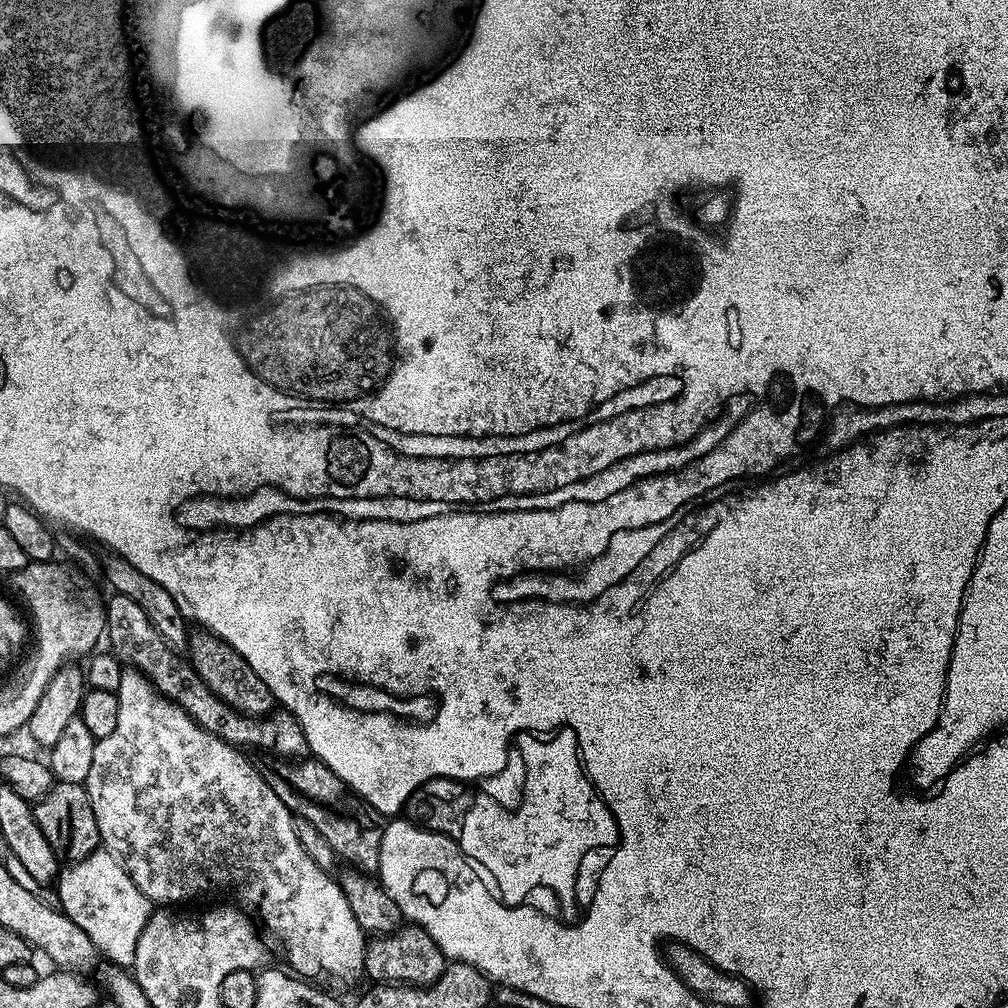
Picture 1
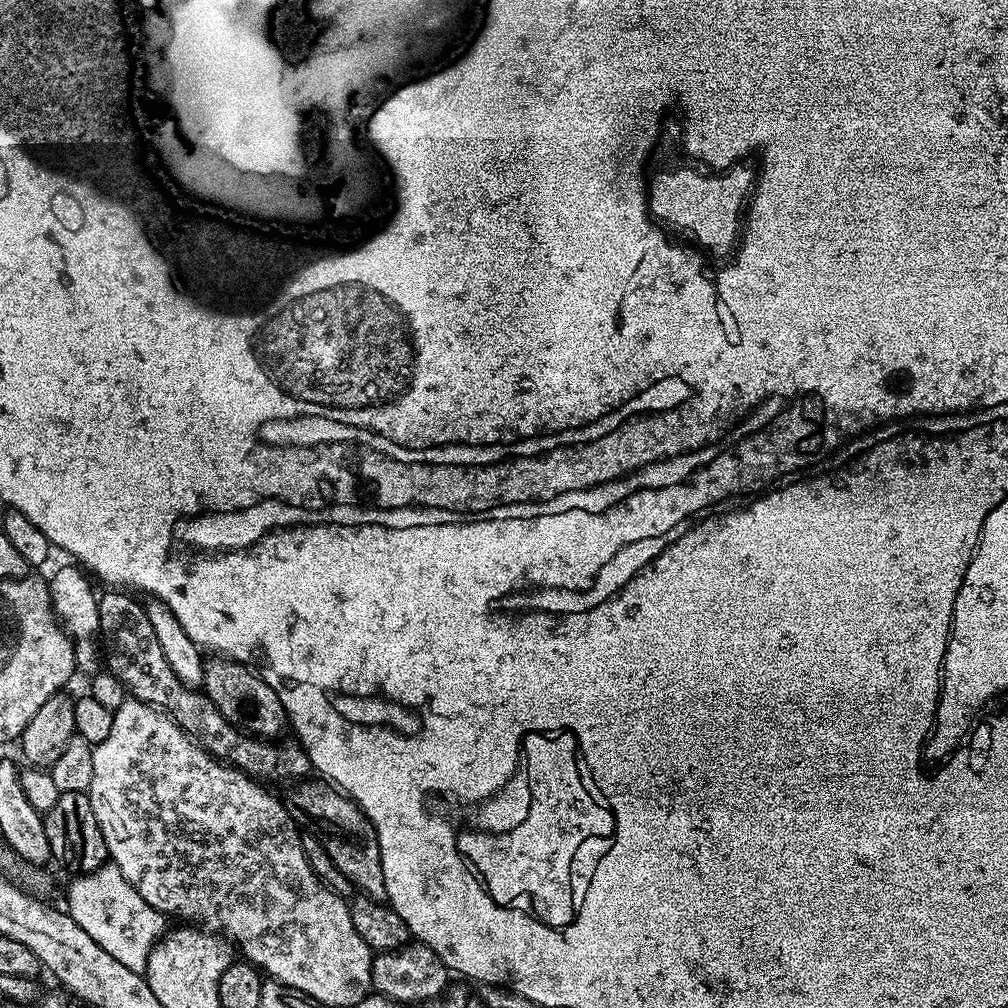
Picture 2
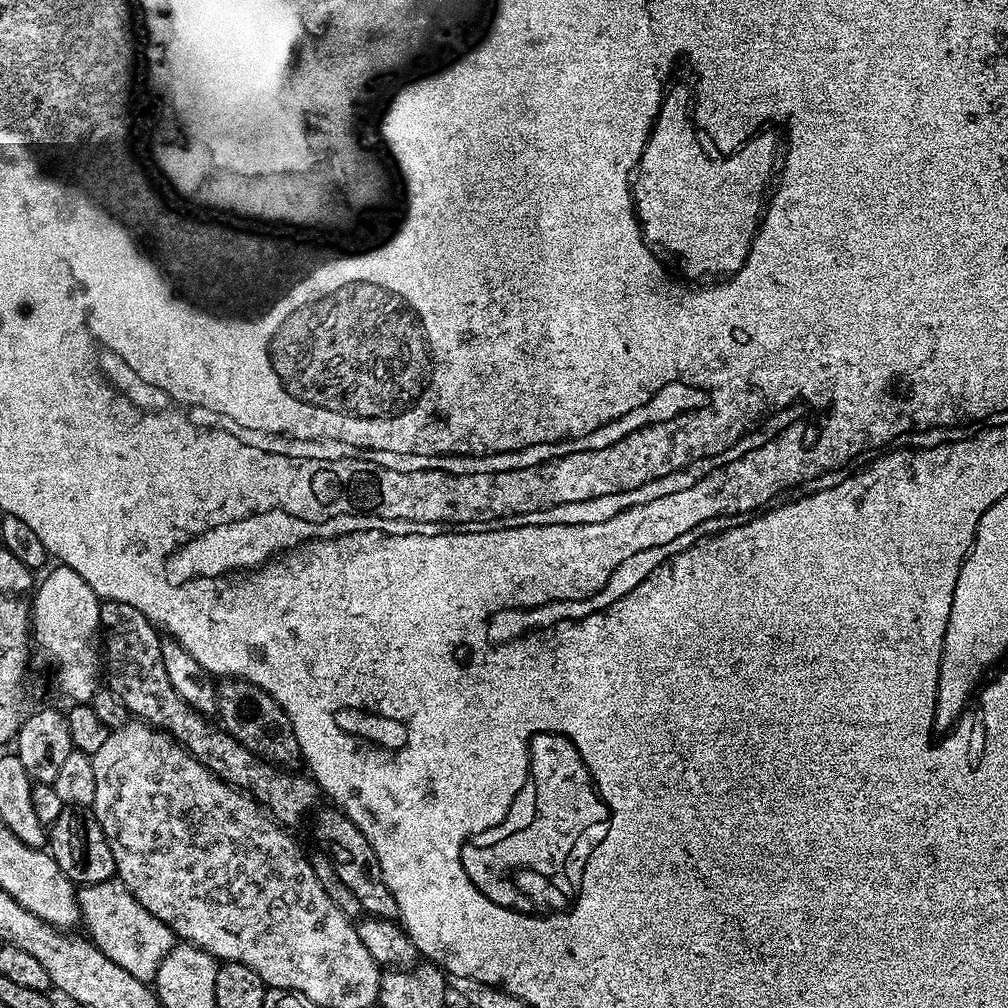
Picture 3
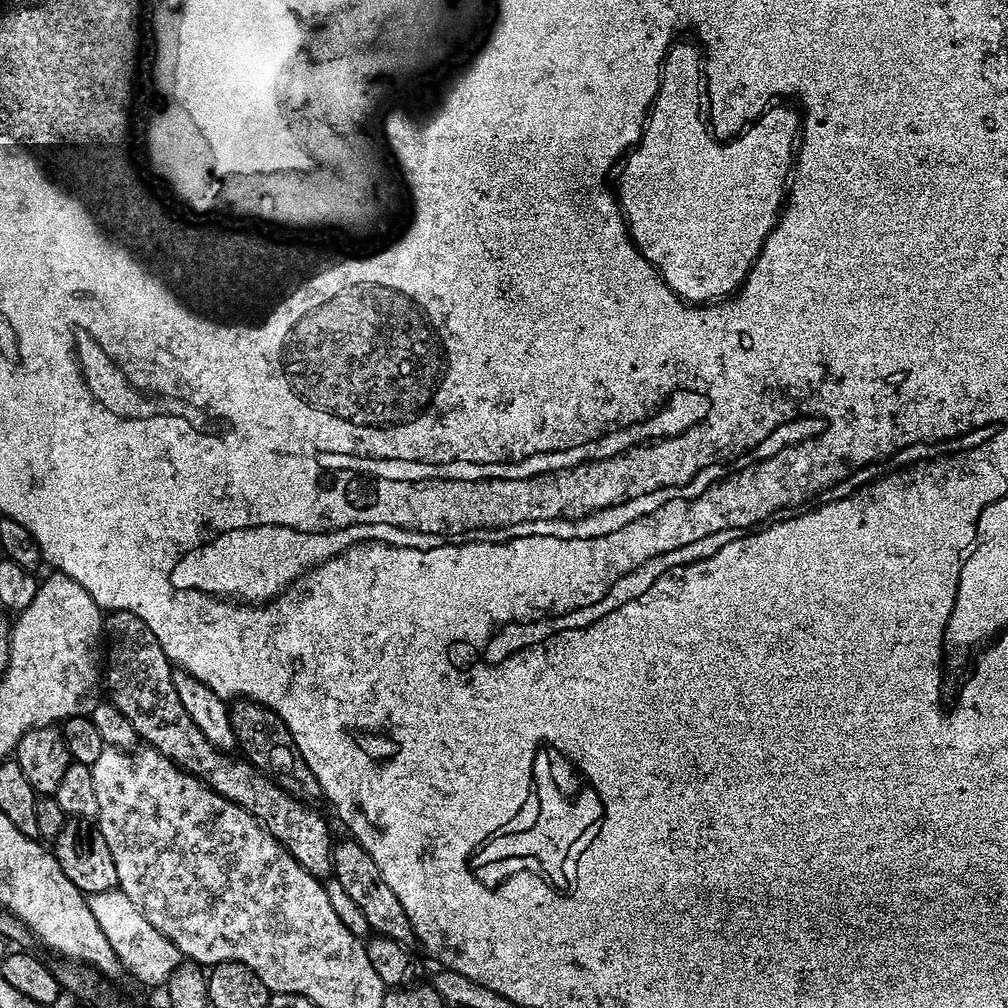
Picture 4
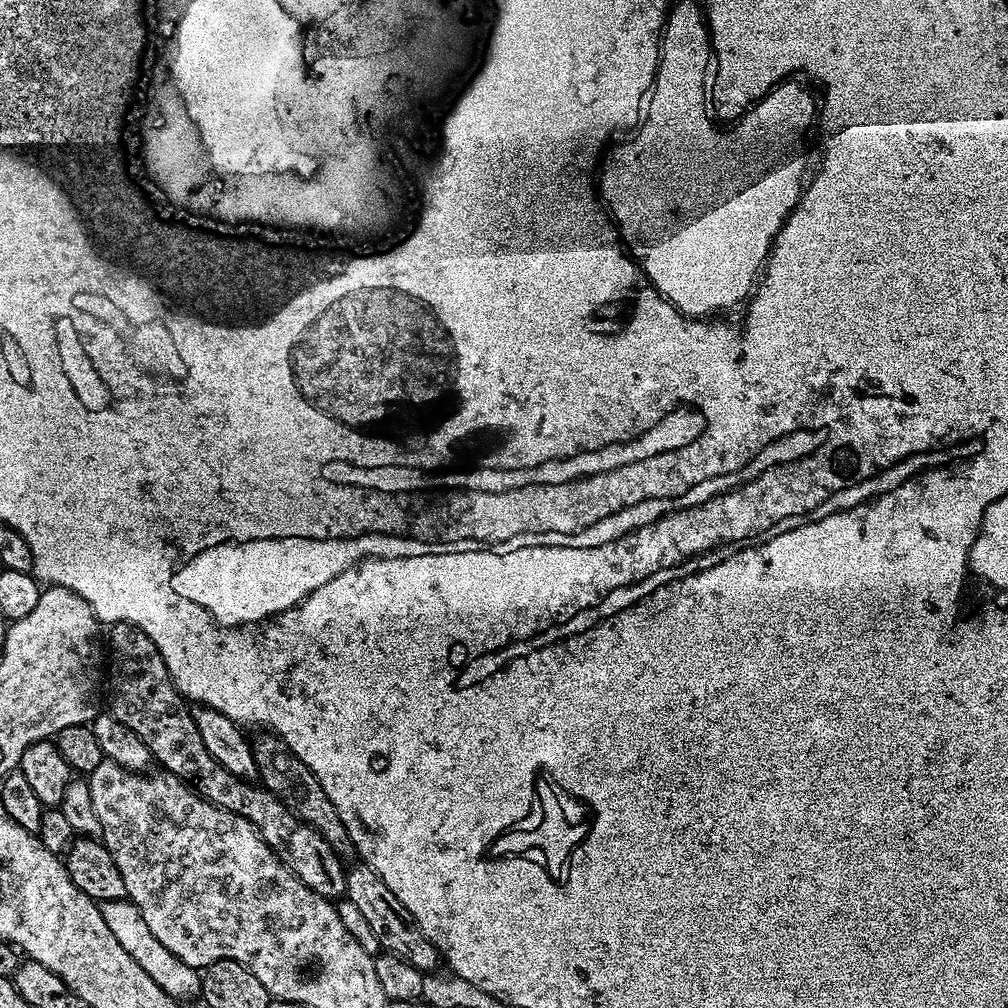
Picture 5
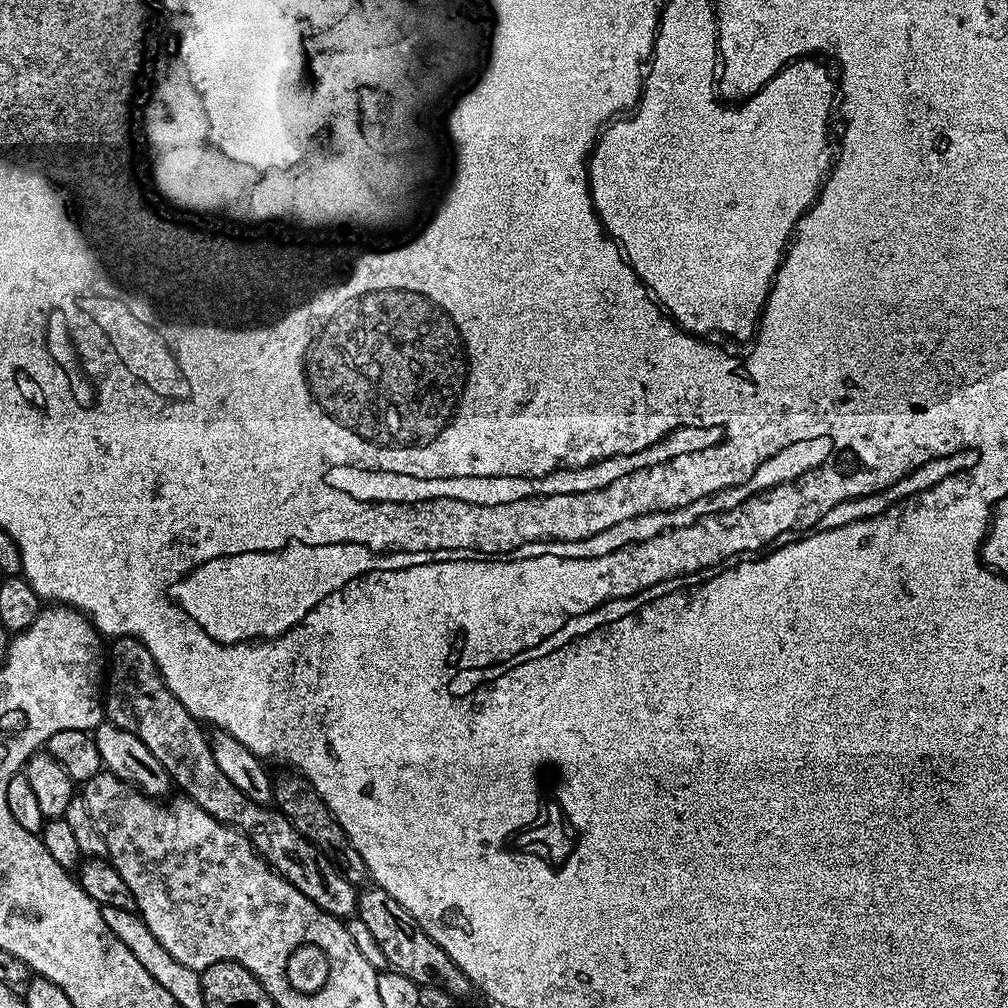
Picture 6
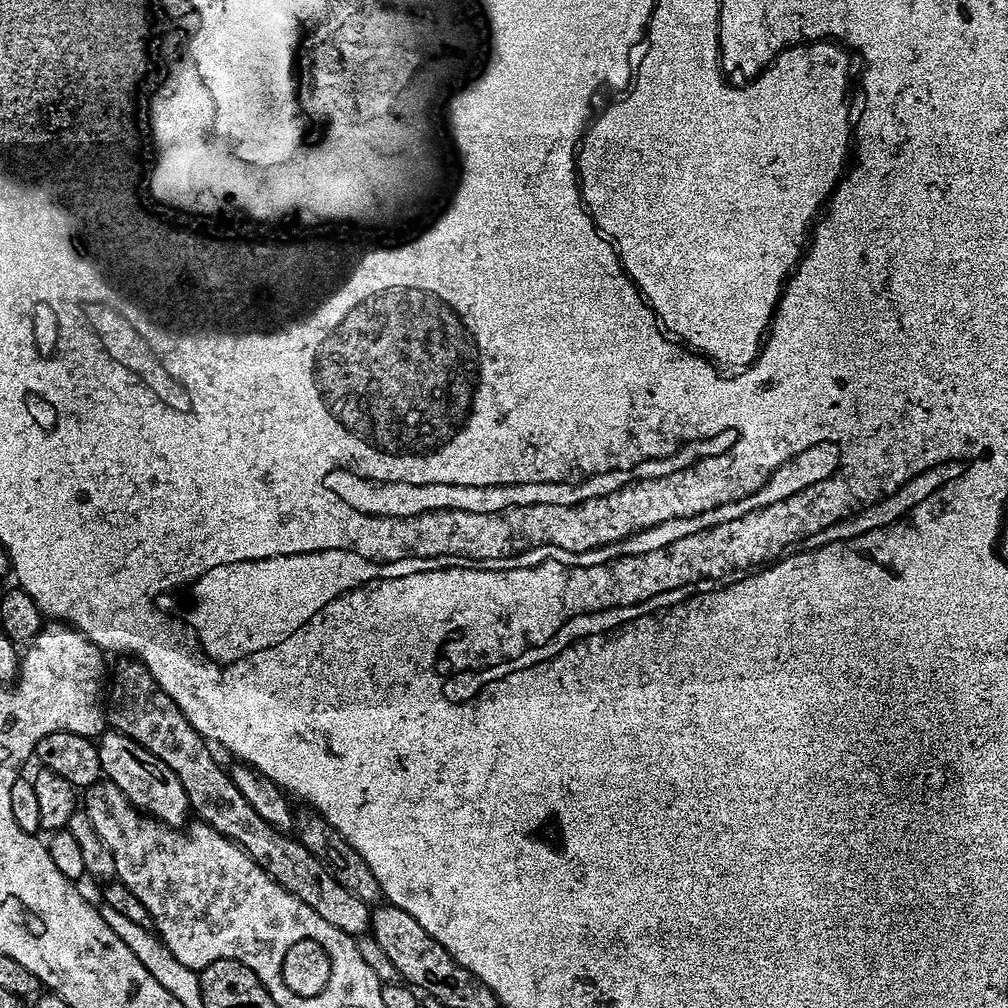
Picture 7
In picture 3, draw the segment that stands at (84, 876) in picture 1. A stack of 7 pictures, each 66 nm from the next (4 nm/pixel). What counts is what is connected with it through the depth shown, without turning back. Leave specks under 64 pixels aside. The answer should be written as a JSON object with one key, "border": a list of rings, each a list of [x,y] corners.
{"border":[[[119,878],[85,884],[76,893],[76,901],[80,904],[80,919],[83,927],[88,927],[87,935],[110,962],[118,962],[122,970],[127,970],[134,978],[145,982],[155,981],[158,966],[166,958],[170,949],[178,943],[177,936],[146,910],[130,894],[127,886]]]}

